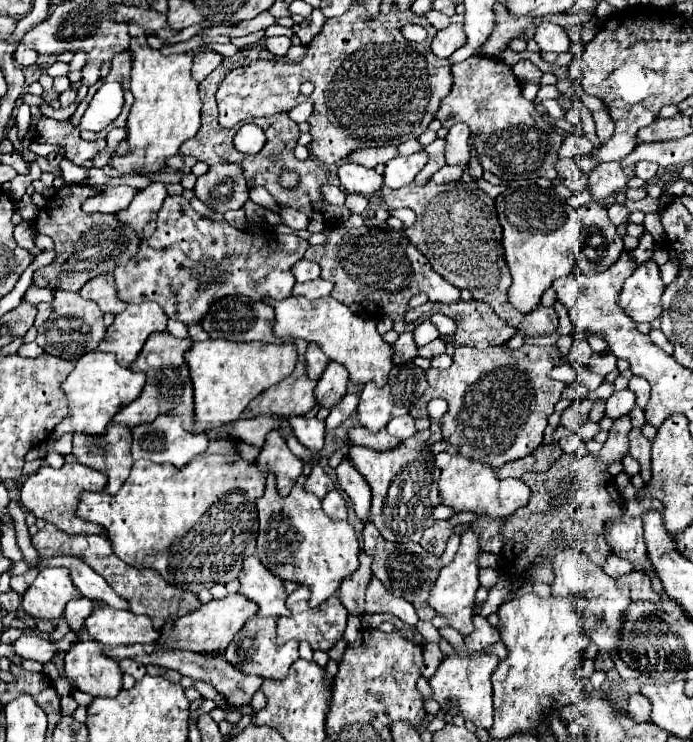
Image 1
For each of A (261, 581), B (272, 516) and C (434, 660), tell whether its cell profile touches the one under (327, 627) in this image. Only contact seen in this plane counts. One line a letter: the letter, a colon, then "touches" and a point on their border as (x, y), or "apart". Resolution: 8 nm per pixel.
A: touches (287, 608)
B: touches (309, 597)
C: apart

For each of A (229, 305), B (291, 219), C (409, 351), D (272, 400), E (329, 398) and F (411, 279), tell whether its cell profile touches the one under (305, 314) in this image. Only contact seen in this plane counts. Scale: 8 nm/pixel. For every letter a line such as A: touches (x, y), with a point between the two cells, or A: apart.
A: touches (274, 320)
B: apart
C: touches (393, 354)
D: touches (302, 339)
E: touches (343, 366)
F: touches (338, 300)

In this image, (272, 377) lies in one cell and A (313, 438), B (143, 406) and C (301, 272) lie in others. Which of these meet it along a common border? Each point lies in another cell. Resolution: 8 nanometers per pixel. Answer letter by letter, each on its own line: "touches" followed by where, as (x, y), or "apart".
A: apart
B: touches (191, 384)
C: apart

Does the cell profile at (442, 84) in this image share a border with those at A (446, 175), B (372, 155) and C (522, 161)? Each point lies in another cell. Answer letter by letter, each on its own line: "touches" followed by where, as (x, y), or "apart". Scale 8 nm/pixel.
A: apart
B: touches (370, 146)
C: touches (447, 93)

